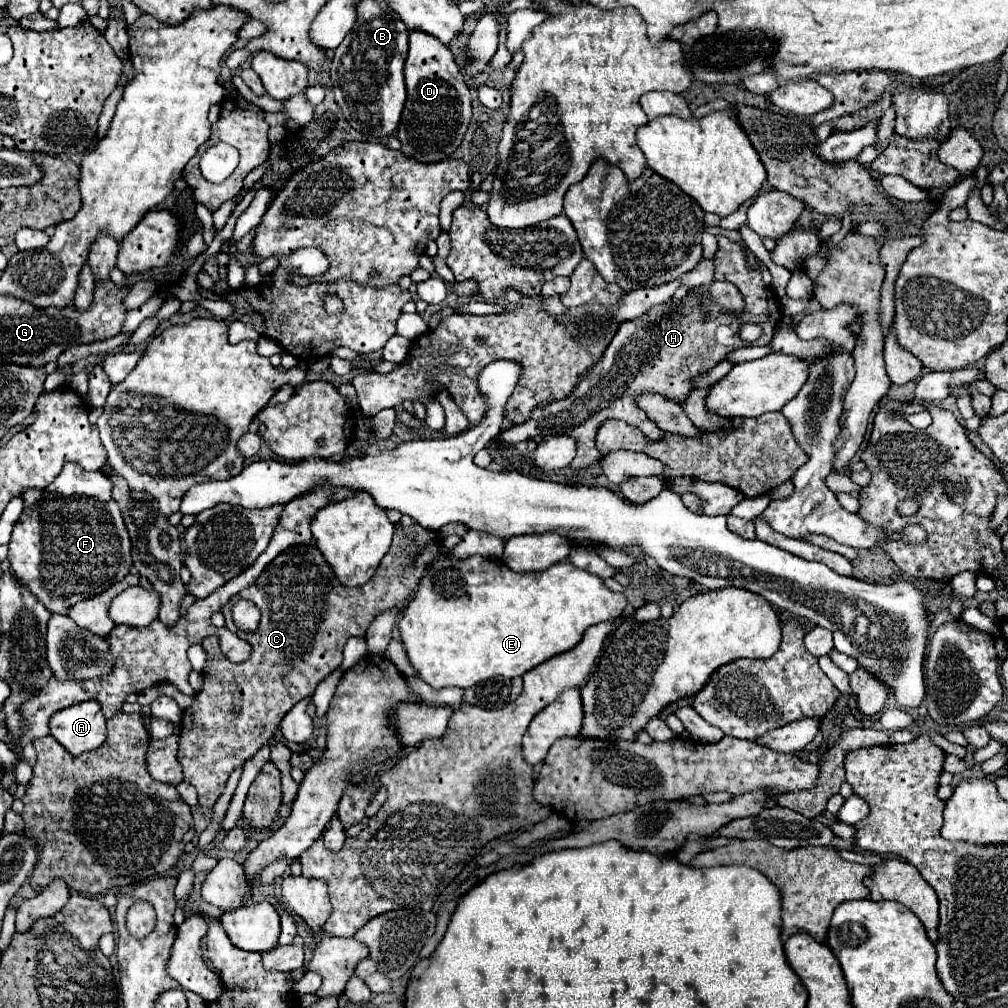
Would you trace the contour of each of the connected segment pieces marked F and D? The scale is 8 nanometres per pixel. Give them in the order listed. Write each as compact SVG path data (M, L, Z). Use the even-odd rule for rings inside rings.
M67 461L43 499L25 507L13 525L11 569L51 613L65 615L77 601L103 593L131 569L131 541L111 489L113 483L103 471L83 471L77 463Z
M413 29L409 33L409 57L405 61L405 83L407 83L407 103L401 115L401 125L397 137L401 139L401 151L407 157L419 161L439 161L447 159L461 143L469 119L471 119L471 91L465 85L459 65L451 49L433 35Z

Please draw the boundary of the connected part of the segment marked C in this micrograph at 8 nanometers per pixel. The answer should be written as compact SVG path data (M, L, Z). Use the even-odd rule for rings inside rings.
M403 515L401 521L395 525L393 541L403 541L403 545L407 545L407 547L399 547L399 549L389 551L381 559L375 575L361 587L345 587L337 579L331 565L325 561L323 553L319 551L319 547L315 543L293 545L291 549L299 549L299 553L283 551L281 555L277 555L263 569L263 573L257 577L257 581L253 585L249 585L241 593L233 595L221 607L221 611L225 615L225 627L229 631L233 631L235 635L243 637L245 641L249 641L253 647L253 653L243 663L231 663L221 653L215 635L203 639L203 649L209 655L207 665L203 669L205 683L203 683L203 689L195 695L195 703L183 711L181 733L179 733L181 739L179 739L179 753L177 753L177 761L183 767L183 781L197 789L201 807L211 809L215 805L215 801L219 799L219 795L223 793L223 789L227 785L229 775L237 767L241 767L251 755L255 755L257 749L273 737L273 731L279 727L283 715L293 705L297 705L305 697L311 697L315 693L315 687L327 675L331 675L331 671L335 671L341 665L343 647L345 647L349 637L365 637L369 623L377 615L381 615L383 611L397 611L397 613L403 611L405 601L415 591L415 583L419 581L419 575L423 575L423 567L441 549L441 537L439 537L439 545L437 545L437 537L439 537L437 531L425 529L415 519ZM239 599L253 601L261 609L261 623L251 633L241 631L233 623L231 609Z

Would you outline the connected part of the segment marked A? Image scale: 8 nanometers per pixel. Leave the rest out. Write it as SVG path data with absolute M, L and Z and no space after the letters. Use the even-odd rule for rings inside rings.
M85 701L57 711L49 719L49 733L75 757L97 749L107 737L99 703Z

